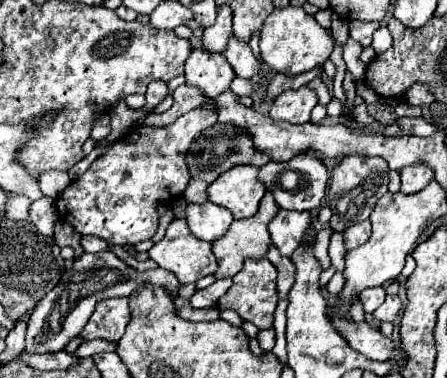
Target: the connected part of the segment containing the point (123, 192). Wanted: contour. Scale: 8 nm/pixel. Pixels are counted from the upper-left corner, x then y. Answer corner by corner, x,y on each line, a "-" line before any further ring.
194,108
164,128
138,126
94,160
92,166
56,198
58,214
64,222
70,222
76,232
98,236
108,244
126,246
152,238
158,228
158,202
178,198
188,186
190,172
184,162
188,144
212,124
216,124
214,110

